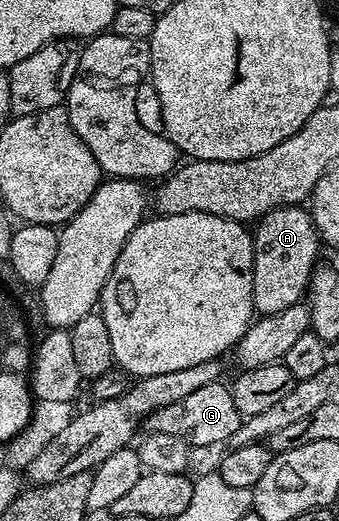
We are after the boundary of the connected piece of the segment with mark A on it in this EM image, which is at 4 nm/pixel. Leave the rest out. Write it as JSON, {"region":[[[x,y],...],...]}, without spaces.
{"region":[[[302,206],[279,207],[258,220],[253,231],[253,305],[259,315],[272,315],[289,309],[306,296],[311,273],[317,266],[321,240],[311,220],[310,210]]]}

